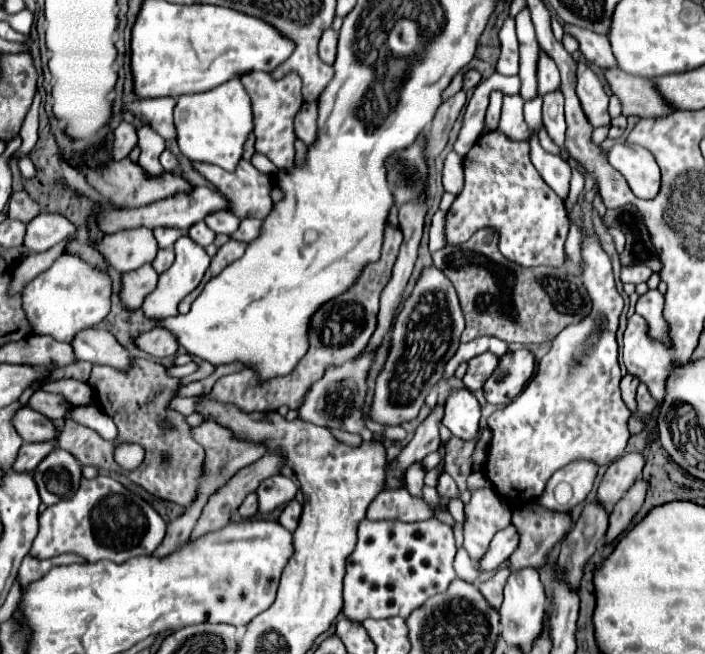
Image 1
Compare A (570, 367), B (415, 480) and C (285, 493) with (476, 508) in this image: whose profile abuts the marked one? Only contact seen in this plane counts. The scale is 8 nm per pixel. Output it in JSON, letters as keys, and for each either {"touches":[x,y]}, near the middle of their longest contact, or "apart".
{"A":{"touches":[500,495]},"B":"apart","C":"apart"}

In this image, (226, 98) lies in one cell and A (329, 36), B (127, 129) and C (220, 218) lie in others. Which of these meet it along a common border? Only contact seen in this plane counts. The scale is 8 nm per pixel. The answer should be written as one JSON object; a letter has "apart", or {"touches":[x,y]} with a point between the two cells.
{"A":"apart","B":"apart","C":"apart"}

